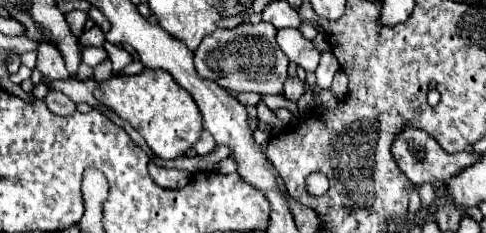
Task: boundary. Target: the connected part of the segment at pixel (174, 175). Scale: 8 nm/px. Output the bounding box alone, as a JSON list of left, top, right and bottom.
[149,162,191,190]

